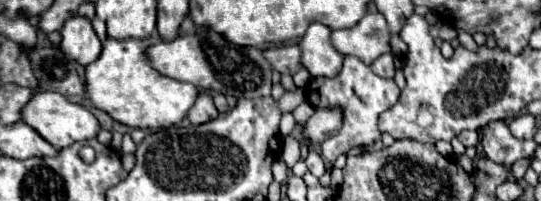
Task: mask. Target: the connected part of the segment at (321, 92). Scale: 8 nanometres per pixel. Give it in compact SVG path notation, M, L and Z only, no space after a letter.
M354 56L344 58L344 66L338 76L334 78L312 78L306 84L306 98L314 108L340 108L342 110L342 128L320 144L322 158L332 164L340 154L348 154L352 146L372 146L376 140L380 140L378 130L378 116L392 108L398 102L400 88L394 84L394 80L386 80L376 76L362 60Z

